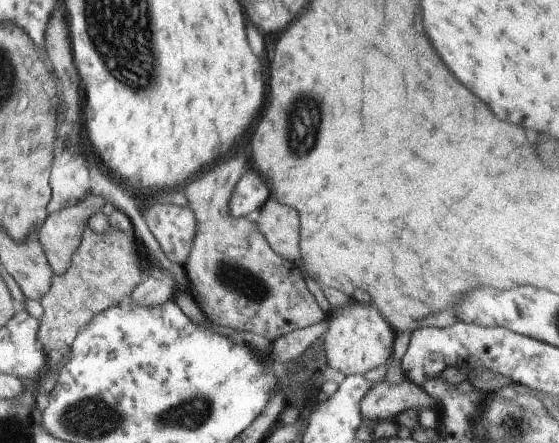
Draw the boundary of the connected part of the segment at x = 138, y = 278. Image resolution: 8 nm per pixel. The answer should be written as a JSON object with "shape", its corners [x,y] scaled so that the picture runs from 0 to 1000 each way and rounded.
{"shape":[[[152,512],[123,607],[109,625],[95,623],[88,657],[70,677],[79,704],[66,765],[82,799],[125,786],[138,752],[170,711],[224,677],[252,641],[259,623],[249,607],[249,573],[242,553],[240,535],[224,530],[220,521],[195,515],[191,526],[174,526]]]}

